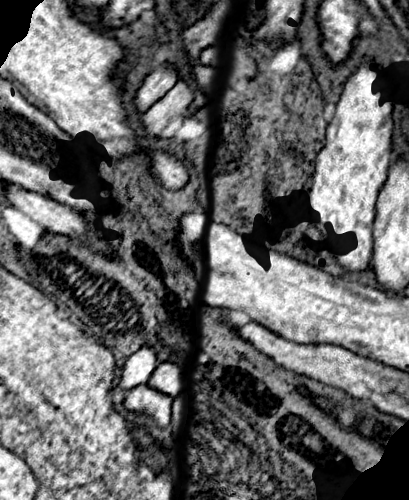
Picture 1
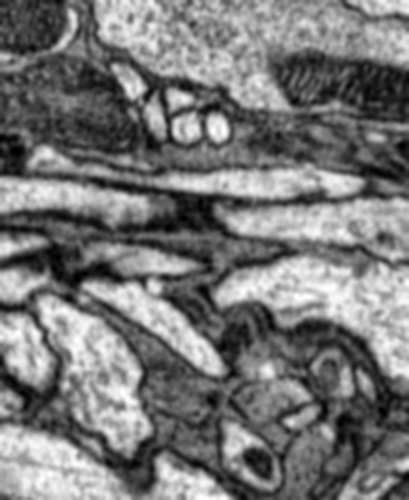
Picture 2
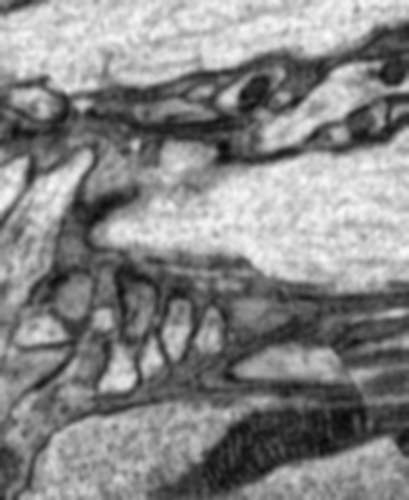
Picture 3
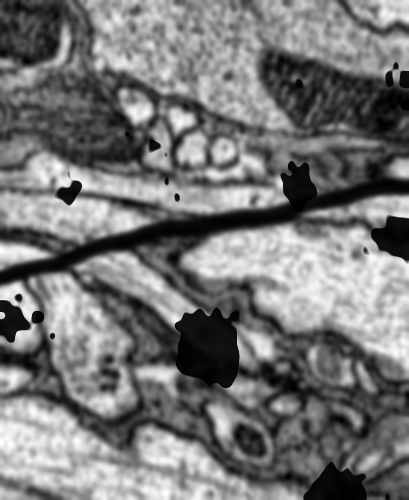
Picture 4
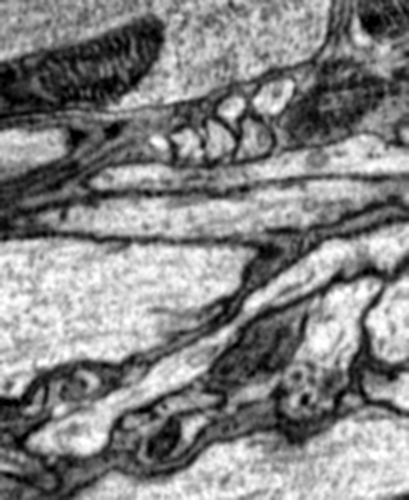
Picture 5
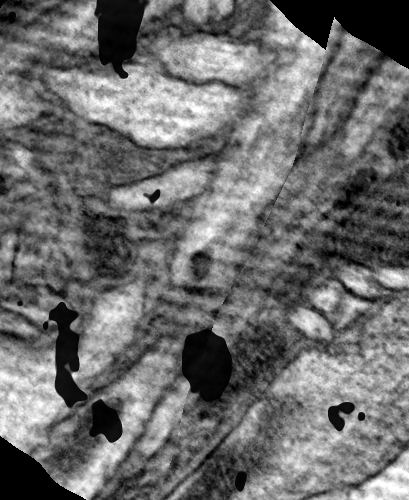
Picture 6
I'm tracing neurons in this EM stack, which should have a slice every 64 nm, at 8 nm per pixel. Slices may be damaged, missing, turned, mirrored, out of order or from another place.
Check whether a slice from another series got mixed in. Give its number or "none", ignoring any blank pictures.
none

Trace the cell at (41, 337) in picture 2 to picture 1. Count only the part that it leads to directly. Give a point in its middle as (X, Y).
(399, 229)

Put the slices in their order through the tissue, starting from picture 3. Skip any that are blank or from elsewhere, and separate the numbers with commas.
3, 5, 4, 2, 6, 1

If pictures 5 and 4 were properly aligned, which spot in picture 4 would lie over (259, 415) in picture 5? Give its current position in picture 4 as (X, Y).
(145, 396)

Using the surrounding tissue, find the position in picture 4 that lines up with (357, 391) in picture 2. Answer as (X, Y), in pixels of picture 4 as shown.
(353, 374)

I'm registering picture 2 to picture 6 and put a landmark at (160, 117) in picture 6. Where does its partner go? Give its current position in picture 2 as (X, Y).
(108, 370)

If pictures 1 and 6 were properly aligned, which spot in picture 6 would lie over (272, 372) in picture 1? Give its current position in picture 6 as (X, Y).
(338, 158)

